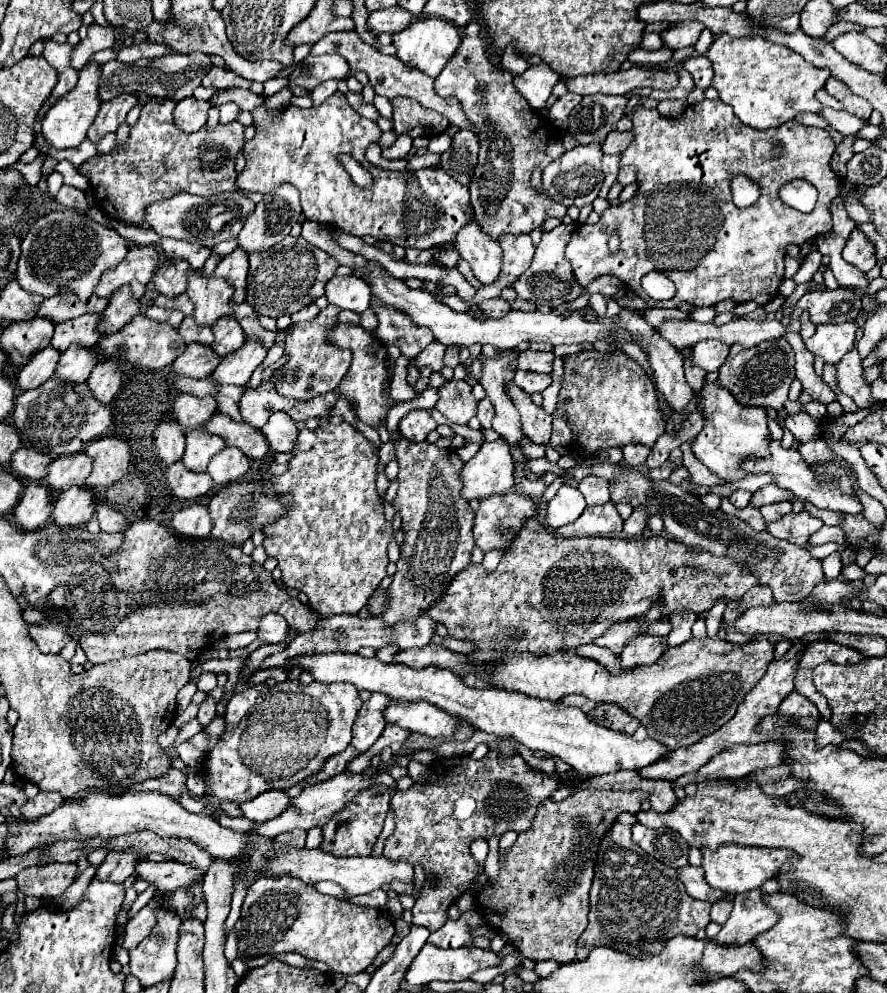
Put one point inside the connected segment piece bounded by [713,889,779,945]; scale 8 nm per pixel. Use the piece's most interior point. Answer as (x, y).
(751, 916)

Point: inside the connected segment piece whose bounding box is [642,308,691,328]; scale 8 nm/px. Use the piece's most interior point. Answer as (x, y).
(655, 316)

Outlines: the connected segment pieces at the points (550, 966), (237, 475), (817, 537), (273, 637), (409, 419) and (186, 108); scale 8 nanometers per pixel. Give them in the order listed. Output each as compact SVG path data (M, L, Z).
M543 960L543 961L537 961L534 972L539 976L539 977L549 977L553 971L555 971L558 967L560 967L561 964L558 963L555 960Z
M225 447L219 451L207 467L207 473L215 481L215 485L229 485L241 479L249 469L249 459L235 447Z
M823 525L823 527L810 538L810 544L812 546L819 546L829 542L836 542L842 546L848 547L844 531L840 526Z
M269 613L265 615L265 619L261 619L259 623L261 627L257 629L257 639L263 643L289 643L289 625L285 619L281 619L281 615Z
M411 411L407 413L401 421L399 421L399 433L413 441L413 443L419 443L419 441L425 441L427 435L437 427L435 419L429 415L429 411Z
M187 97L187 99L179 101L175 111L173 111L175 125L183 133L195 133L205 125L207 111L209 111L209 103L207 101L197 101L193 97Z

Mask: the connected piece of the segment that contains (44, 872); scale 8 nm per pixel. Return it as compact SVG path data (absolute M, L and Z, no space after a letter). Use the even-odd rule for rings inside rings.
M49 863L45 867L27 867L15 879L21 891L33 891L37 897L61 897L75 881L77 863Z

